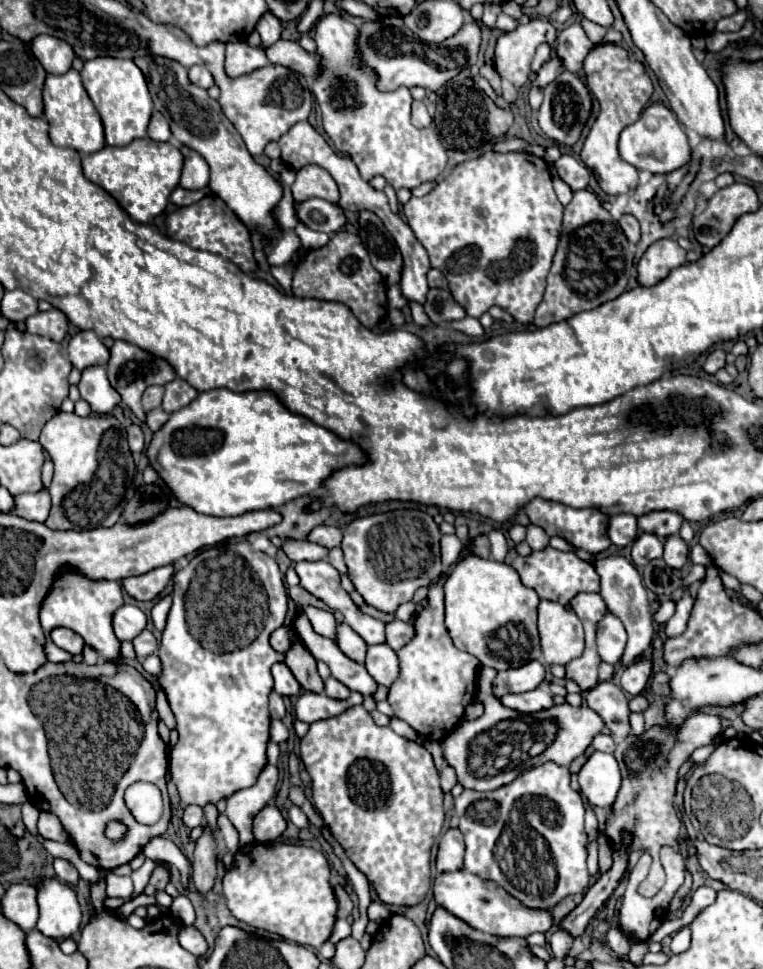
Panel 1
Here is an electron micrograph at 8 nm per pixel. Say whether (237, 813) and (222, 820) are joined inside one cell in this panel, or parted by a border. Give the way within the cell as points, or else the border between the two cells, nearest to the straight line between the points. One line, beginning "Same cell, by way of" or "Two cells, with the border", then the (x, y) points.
Two cells, with the border (225, 813), (227, 815), (227, 818), (229, 818), (229, 820), (233, 823), (233, 826), (237, 829), (237, 832), (239, 833), (238, 851)

